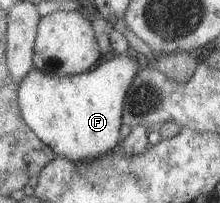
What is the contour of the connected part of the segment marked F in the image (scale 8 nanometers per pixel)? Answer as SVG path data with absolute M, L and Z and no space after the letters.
M127 53L117 54L114 58L77 75L55 75L33 66L17 84L20 116L37 138L53 150L56 157L81 161L103 155L110 149L114 150L120 143L121 137L118 129L123 123L121 121L123 102L138 71L136 58L128 56Z

